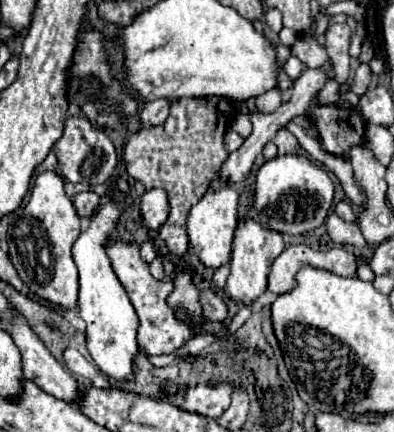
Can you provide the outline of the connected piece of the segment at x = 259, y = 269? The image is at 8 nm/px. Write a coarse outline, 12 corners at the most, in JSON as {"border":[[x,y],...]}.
{"border":[[244,218],[234,234],[226,294],[254,304],[282,234]]}

